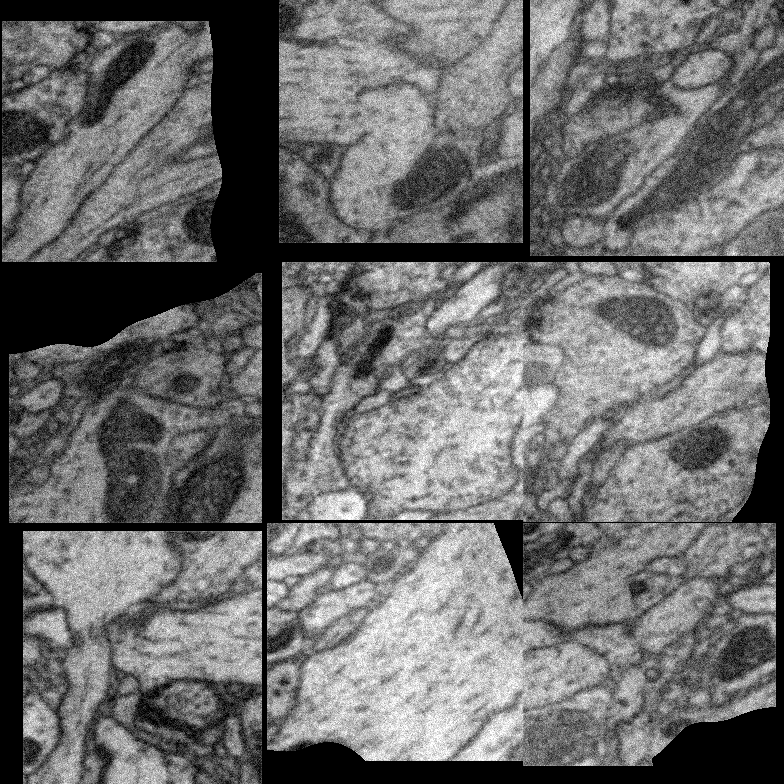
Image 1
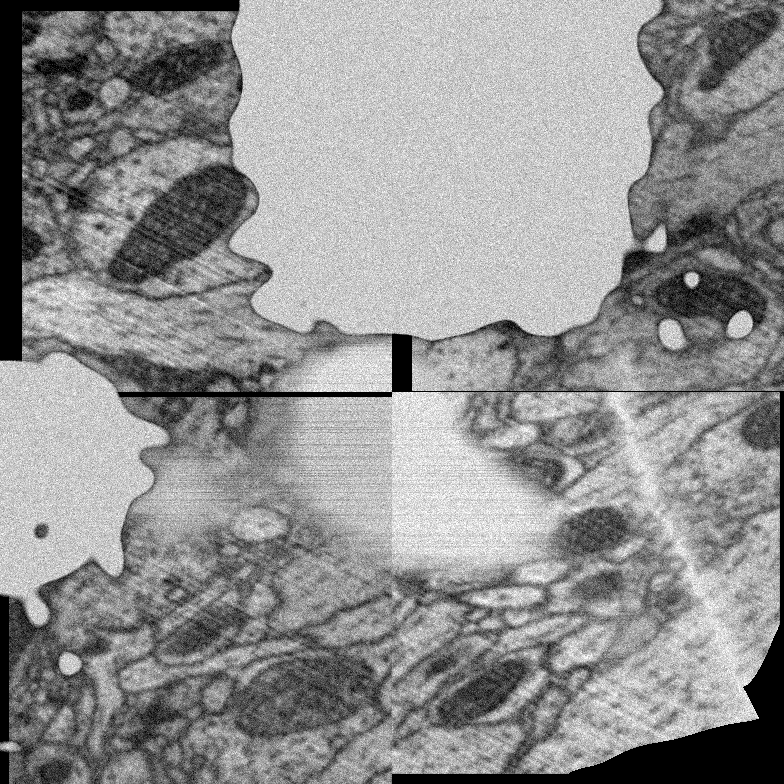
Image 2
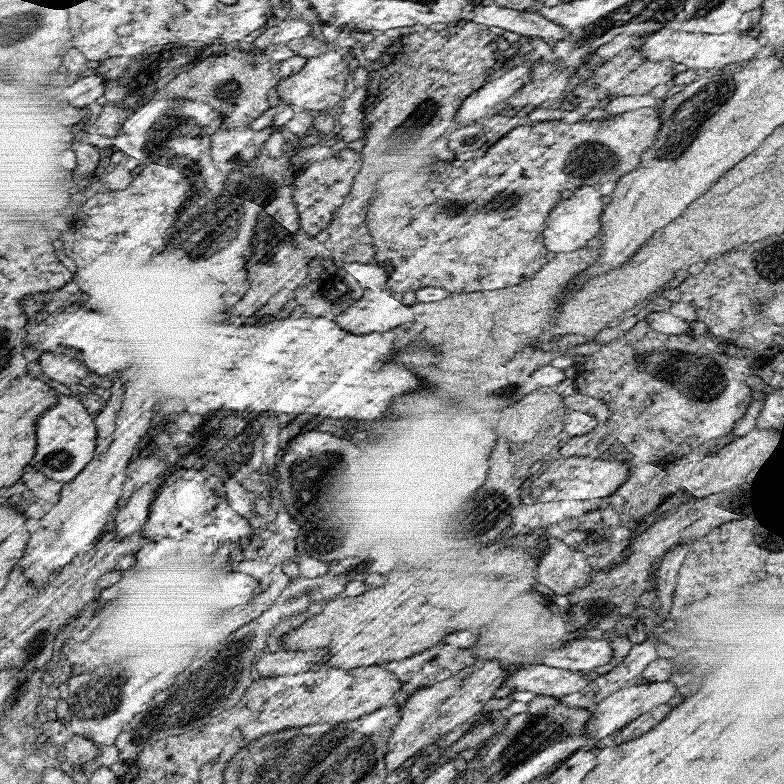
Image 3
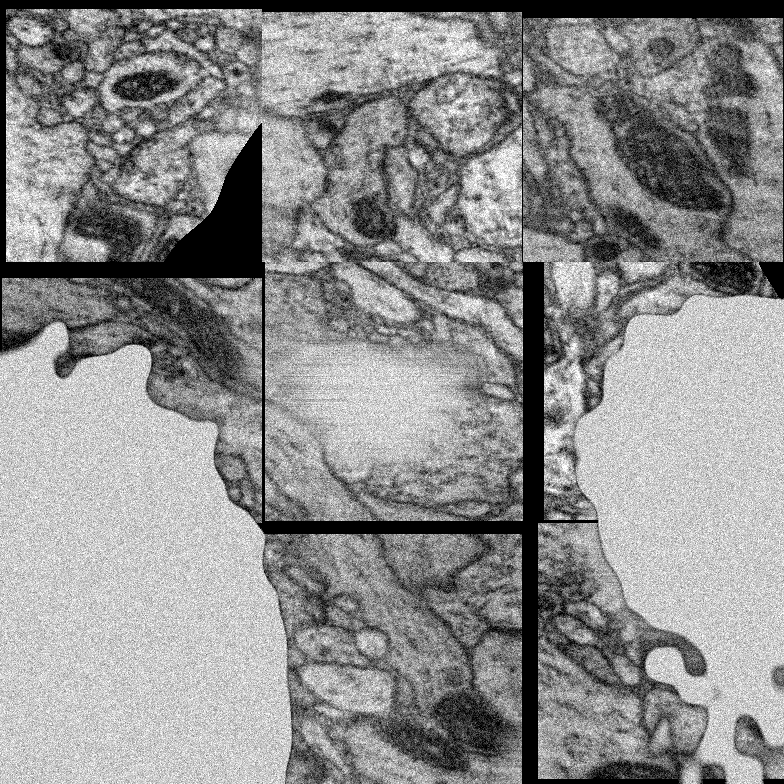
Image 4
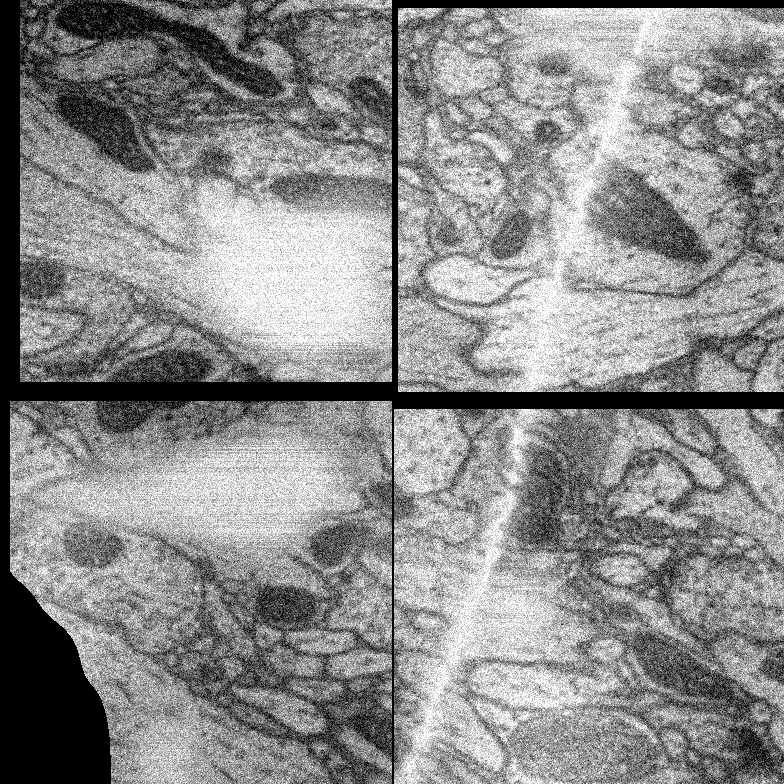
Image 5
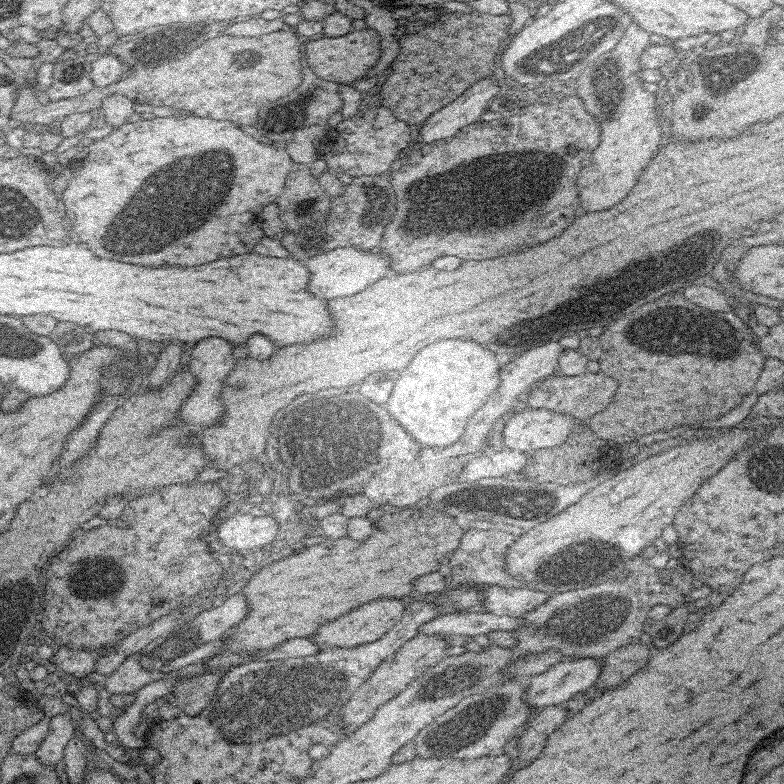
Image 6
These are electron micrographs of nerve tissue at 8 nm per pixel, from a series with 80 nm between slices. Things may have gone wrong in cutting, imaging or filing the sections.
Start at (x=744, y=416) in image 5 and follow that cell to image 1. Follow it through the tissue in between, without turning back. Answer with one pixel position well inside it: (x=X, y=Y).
(x=98, y=539)

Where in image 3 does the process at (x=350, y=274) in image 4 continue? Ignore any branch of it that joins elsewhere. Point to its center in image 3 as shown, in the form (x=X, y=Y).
(x=479, y=102)

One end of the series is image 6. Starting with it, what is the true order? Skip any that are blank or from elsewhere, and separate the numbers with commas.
6, 2, 5, 3, 1, 4

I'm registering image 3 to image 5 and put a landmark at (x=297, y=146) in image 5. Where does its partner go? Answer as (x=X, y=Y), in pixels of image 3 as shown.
(x=502, y=156)

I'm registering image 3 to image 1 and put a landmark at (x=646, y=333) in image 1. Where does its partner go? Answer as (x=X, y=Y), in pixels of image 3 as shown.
(x=699, y=392)

